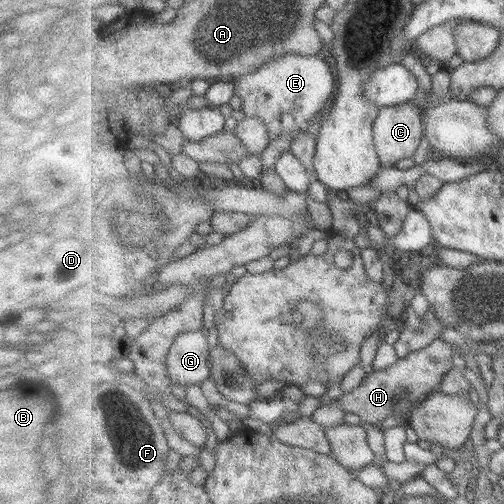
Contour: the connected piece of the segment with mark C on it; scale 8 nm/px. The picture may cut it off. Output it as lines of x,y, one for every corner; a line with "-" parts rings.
409,101
401,106
381,108
374,124
376,150
380,155
383,166
395,167
400,160
412,158
422,144
425,135
424,112
415,102

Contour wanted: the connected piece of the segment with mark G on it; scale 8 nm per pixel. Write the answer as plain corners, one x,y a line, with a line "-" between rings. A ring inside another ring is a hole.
199,330
182,333
174,342
168,356
168,367
172,386
182,384
201,385
213,376
211,356
214,348
210,347
208,331

